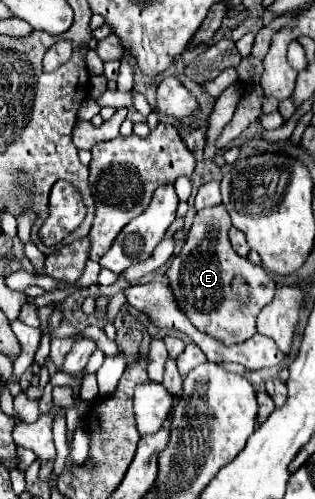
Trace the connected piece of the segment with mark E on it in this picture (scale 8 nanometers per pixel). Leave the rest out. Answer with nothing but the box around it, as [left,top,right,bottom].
[167,204,275,346]

